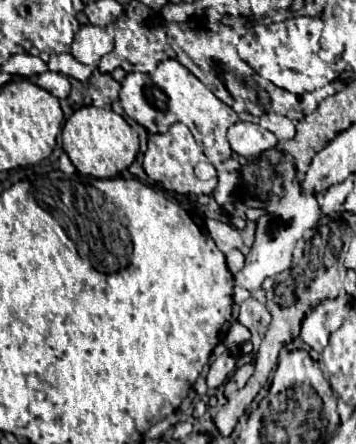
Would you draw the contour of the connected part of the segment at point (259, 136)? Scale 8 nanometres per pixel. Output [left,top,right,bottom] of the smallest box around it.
[228,121,278,159]

